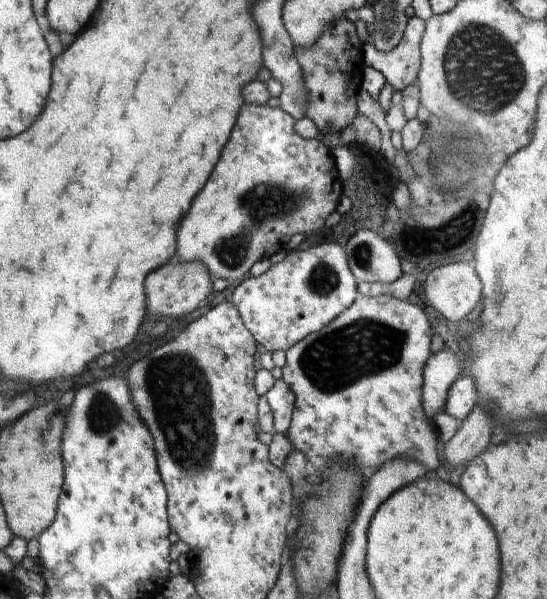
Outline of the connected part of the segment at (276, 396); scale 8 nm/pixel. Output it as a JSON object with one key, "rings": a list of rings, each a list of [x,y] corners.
{"rings":[[[281,378],[263,397],[268,401],[274,417],[273,433],[285,434],[289,429],[295,409],[293,392]]]}

